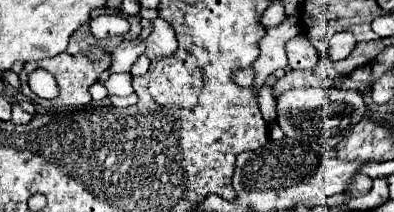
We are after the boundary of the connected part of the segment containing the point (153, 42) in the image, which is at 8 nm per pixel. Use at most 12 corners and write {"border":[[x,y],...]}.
{"border":[[156,18],[146,56],[172,56],[178,48],[172,26]]}

